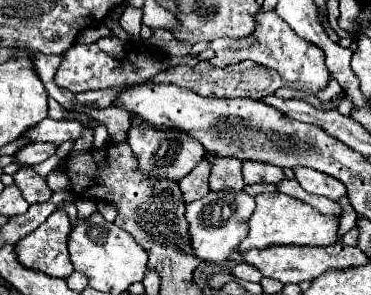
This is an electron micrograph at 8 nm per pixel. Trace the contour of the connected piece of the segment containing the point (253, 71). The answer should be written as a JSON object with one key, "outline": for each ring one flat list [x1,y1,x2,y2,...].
{"outline":[[250,60,226,68,212,68,208,62,198,62,196,66,176,66,156,74,152,82,164,82,164,84,196,90,196,94,208,98,258,98,260,100,268,94,274,94,278,88,284,88,284,80,280,78,280,74,276,74,276,70,264,68]]}

